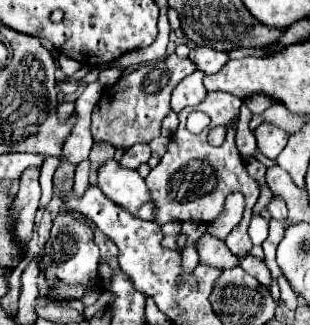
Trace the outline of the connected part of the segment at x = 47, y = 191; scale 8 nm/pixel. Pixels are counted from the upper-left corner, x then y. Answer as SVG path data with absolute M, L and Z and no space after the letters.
M47 158L43 168L41 168L41 204L39 208L47 208L51 196L53 196L53 174L59 166L59 160L57 158Z

